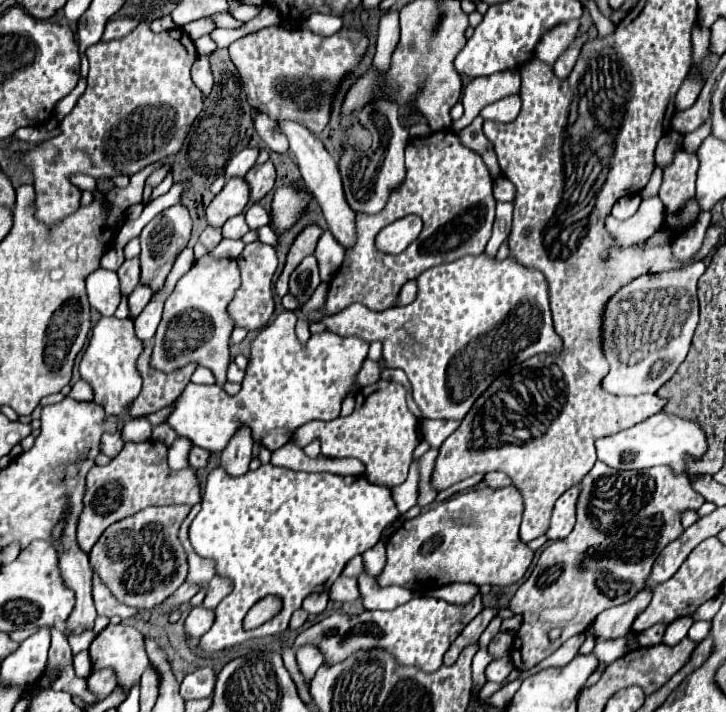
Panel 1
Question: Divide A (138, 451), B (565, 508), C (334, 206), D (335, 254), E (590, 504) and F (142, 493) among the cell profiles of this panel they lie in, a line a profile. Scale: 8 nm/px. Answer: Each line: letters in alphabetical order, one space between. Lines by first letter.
A F
B
C
D
E

